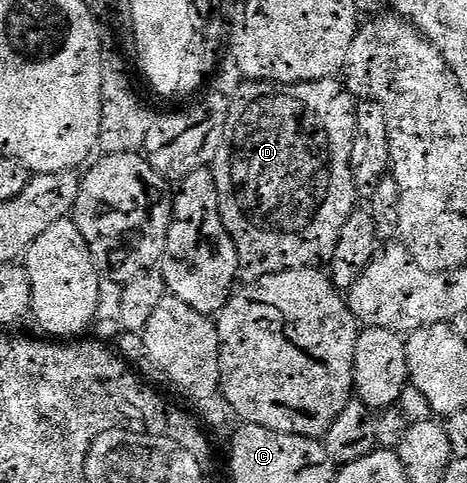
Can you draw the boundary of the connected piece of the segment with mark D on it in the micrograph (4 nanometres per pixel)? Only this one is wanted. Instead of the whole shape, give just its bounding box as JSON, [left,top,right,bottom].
[219,80,329,230]

